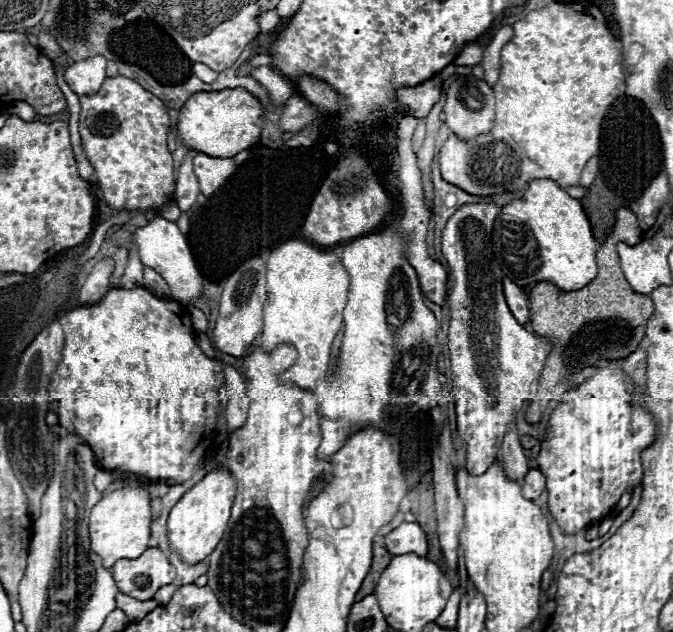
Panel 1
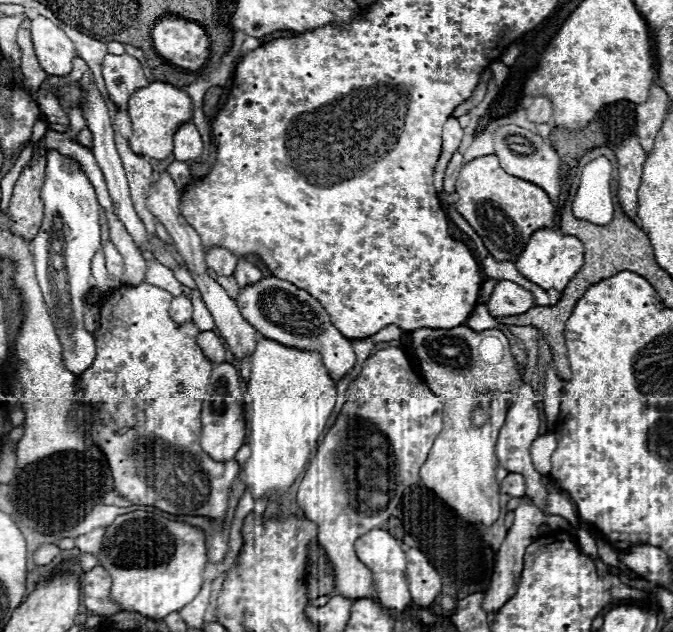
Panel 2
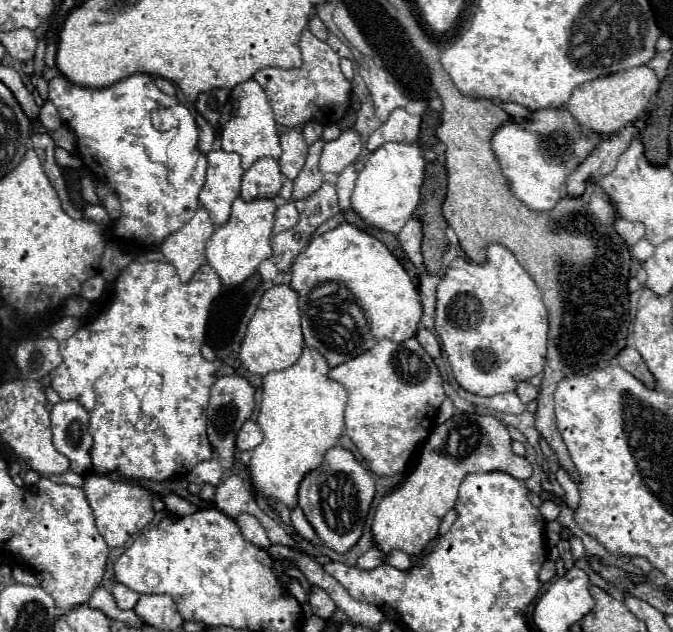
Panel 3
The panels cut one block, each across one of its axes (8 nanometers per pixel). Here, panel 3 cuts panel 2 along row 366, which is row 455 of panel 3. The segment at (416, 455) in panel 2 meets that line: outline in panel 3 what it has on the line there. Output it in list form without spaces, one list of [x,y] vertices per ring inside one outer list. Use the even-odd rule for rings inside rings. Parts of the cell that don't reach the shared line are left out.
[[[416,338],[402,344],[380,340],[372,350],[334,366],[328,376],[348,392],[346,434],[370,470],[378,476],[404,472],[416,446],[430,436],[438,408],[446,398],[440,372],[428,352]]]

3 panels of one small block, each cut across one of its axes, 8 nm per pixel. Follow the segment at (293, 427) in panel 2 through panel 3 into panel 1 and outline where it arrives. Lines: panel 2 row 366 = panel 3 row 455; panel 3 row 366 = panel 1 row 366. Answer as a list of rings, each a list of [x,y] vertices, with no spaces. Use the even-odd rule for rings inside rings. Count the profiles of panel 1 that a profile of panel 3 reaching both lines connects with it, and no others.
[[[288,240],[274,248],[266,260],[266,288],[268,298],[264,304],[264,332],[260,334],[258,346],[266,352],[272,352],[280,344],[290,344],[296,348],[298,358],[296,362],[284,372],[282,384],[292,384],[300,390],[312,390],[328,372],[330,366],[330,350],[332,342],[342,326],[342,310],[346,306],[348,294],[348,274],[338,258],[330,252],[316,250],[302,240]]]

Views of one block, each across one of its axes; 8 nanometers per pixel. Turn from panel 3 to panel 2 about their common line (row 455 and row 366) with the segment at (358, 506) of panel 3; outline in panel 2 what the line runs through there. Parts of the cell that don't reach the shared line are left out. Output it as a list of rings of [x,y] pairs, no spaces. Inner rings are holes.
[[[272,276],[256,282],[256,286],[240,288],[236,302],[244,320],[248,320],[264,338],[272,338],[274,342],[300,350],[318,350],[334,382],[352,370],[356,358],[350,340],[340,334],[340,330],[330,322],[326,310],[308,292]]]

